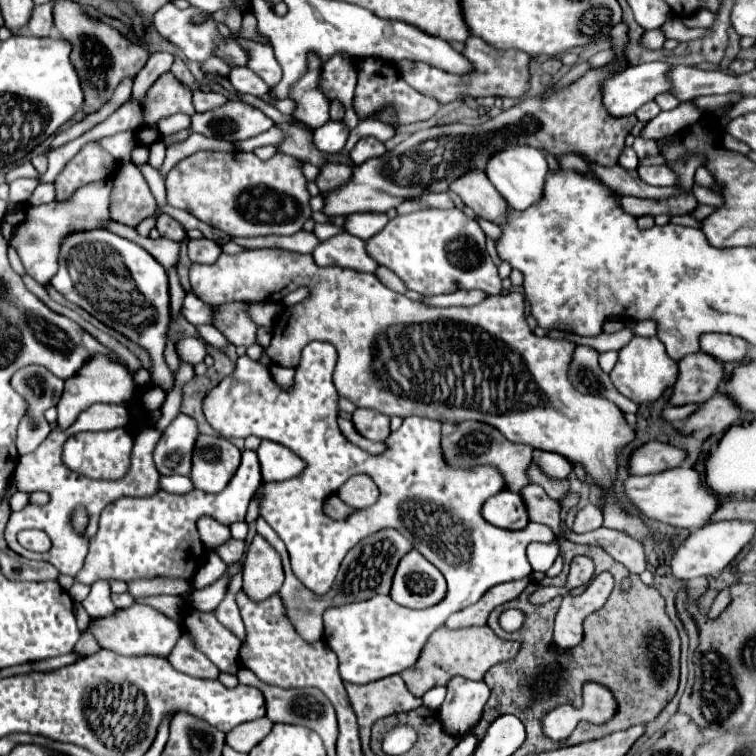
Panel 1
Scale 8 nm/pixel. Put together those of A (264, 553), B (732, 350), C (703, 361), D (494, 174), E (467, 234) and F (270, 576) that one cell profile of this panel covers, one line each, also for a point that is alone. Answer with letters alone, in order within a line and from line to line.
A F
B
C
D
E

